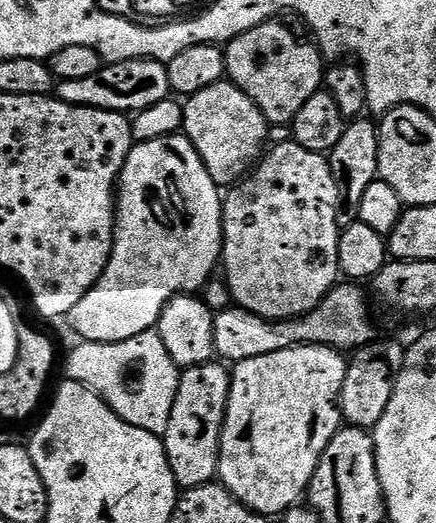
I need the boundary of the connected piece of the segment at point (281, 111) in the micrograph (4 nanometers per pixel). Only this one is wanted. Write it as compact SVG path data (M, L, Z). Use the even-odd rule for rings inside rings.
M274 18L256 24L224 45L228 79L257 104L270 125L292 122L295 114L303 110L303 102L322 87L321 49L311 36L309 41L308 35L310 33L300 19Z

